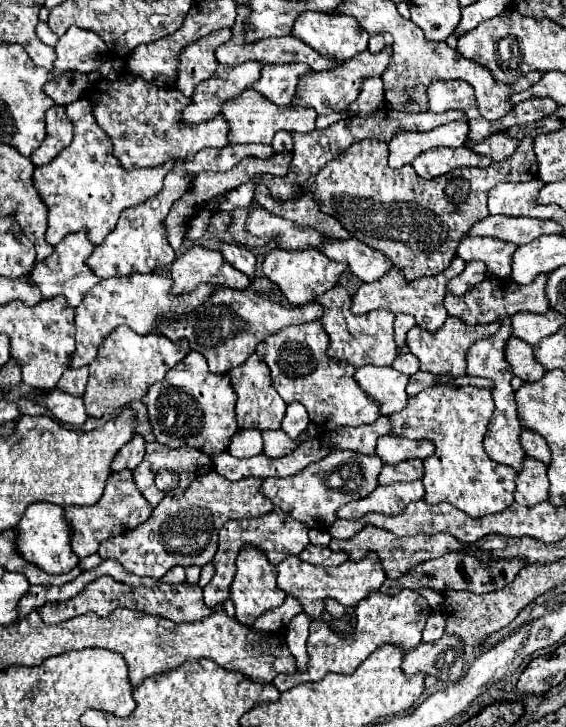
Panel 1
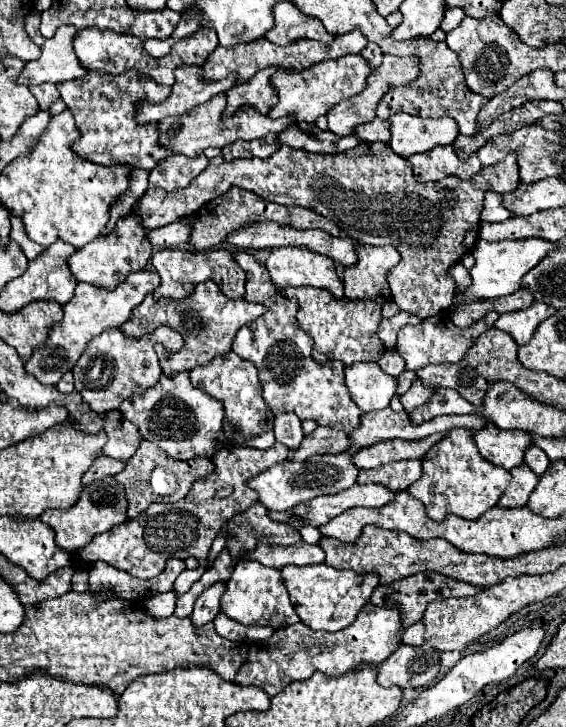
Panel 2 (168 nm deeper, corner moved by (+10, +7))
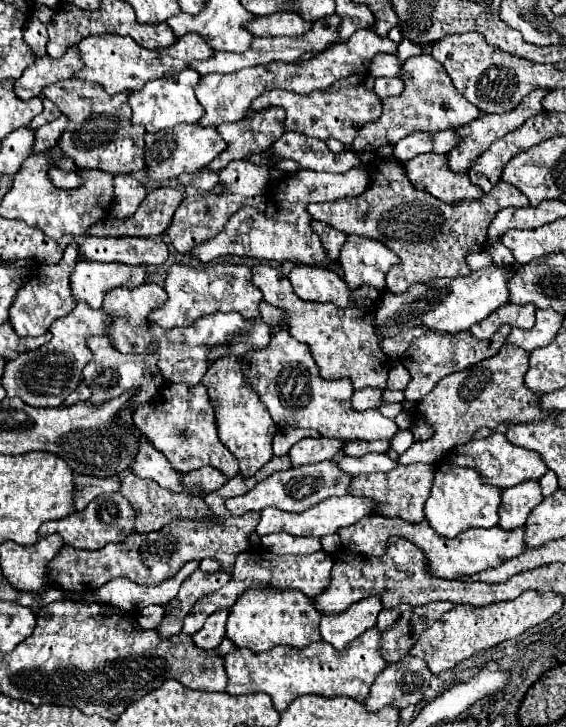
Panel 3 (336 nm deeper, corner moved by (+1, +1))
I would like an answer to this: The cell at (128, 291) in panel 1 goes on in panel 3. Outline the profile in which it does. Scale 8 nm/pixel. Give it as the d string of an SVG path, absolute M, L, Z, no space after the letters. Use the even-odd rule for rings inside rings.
M78 302L78 306L64 318L52 322L50 332L52 340L46 344L46 350L40 346L26 354L20 354L16 360L6 362L2 386L8 396L22 398L26 404L36 408L54 408L60 406L70 392L76 390L82 380L82 368L90 362L90 350L86 348L86 340L90 336L108 336L110 316L100 308L94 310L86 306L86 302Z

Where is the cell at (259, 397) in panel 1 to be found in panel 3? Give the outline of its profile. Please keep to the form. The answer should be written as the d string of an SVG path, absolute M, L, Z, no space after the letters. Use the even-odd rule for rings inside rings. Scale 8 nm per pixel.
M218 358L210 364L208 372L202 378L202 384L208 390L210 404L216 410L218 436L228 446L228 450L238 458L240 472L244 476L254 476L274 454L272 454L272 438L278 430L268 410L258 400L258 394L242 376L240 360L236 358Z

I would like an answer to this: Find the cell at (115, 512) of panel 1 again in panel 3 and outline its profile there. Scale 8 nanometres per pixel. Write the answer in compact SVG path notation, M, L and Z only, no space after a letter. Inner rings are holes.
M112 492L112 494L100 494L84 510L80 510L68 518L44 522L44 526L38 530L38 534L40 536L60 534L64 538L64 542L72 548L100 550L108 542L122 542L132 530L134 530L134 508L130 506L130 502L126 502L126 498L120 492Z

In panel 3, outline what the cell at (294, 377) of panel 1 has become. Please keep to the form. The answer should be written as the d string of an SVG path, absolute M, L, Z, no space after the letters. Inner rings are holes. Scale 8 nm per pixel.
M260 302L262 320L270 328L270 342L262 350L248 350L242 358L242 372L260 396L278 428L314 428L326 438L338 440L390 440L398 430L396 422L384 418L378 410L358 412L352 408L352 382L348 378L324 380L310 354L310 348L294 340L288 332L288 314L282 308Z

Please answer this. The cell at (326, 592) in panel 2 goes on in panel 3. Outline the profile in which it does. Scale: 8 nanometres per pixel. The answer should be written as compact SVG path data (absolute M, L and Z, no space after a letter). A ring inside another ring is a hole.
M364 598L362 602L356 602L354 606L350 606L350 610L344 610L342 614L322 614L322 640L342 650L348 642L352 642L364 630L376 624L376 616L380 610L382 602L378 602L378 598Z

